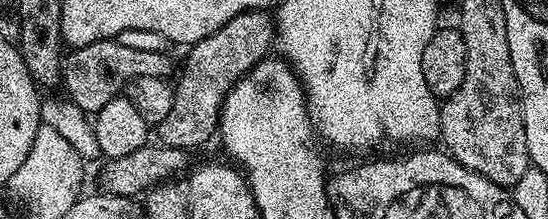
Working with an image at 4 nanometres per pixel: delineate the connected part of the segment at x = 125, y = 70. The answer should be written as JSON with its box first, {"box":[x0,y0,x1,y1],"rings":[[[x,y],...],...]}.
{"box":[63,39,172,114],"rings":[[[102,39],[92,44],[71,49],[63,59],[63,87],[68,90],[67,97],[82,111],[95,114],[100,108],[125,89],[127,82],[137,76],[156,76],[167,79],[172,64],[162,52],[148,48],[138,48],[122,43],[119,39]]]}

